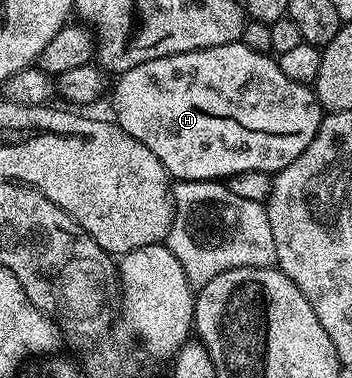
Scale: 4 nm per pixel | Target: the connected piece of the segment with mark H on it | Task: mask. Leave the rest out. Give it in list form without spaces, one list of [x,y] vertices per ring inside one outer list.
[[[234,43],[231,45],[220,45],[219,47],[207,47],[206,49],[196,49],[186,53],[176,53],[170,57],[160,57],[151,59],[147,63],[139,63],[139,67],[131,67],[126,73],[120,74],[116,78],[115,84],[111,89],[111,98],[113,97],[113,114],[112,120],[131,139],[139,139],[163,163],[163,167],[168,171],[170,178],[179,181],[216,181],[218,179],[228,179],[237,172],[243,171],[261,171],[269,174],[276,174],[278,169],[287,167],[315,139],[315,135],[321,126],[323,110],[317,101],[316,92],[310,86],[303,83],[295,83],[295,79],[287,79],[283,71],[279,71],[276,60],[269,53],[260,53],[251,51],[251,47]]]

